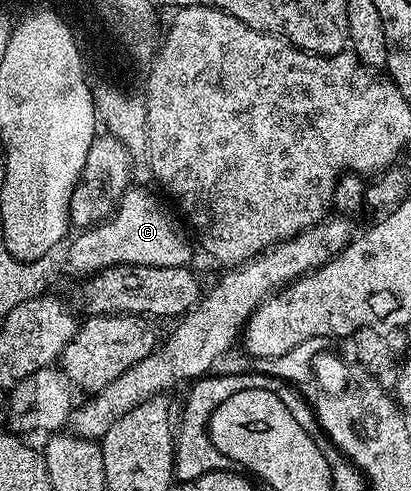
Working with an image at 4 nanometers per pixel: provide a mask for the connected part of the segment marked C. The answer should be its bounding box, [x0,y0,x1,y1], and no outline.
[66,187,193,274]

